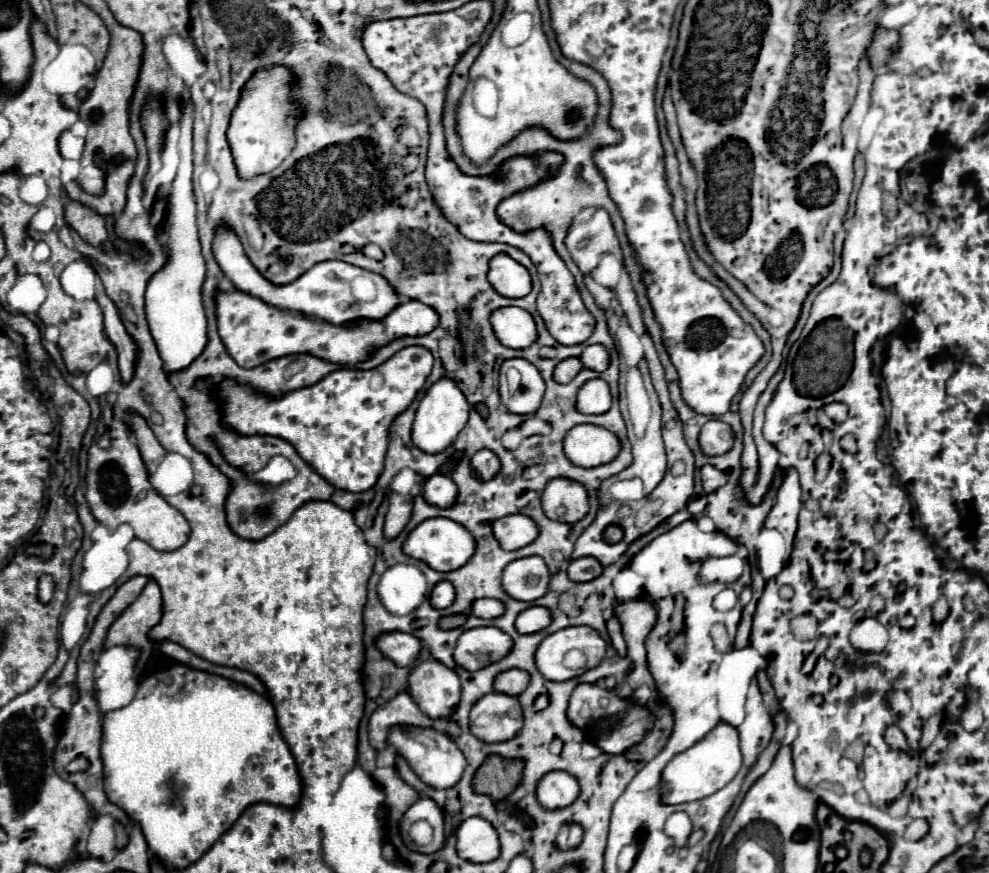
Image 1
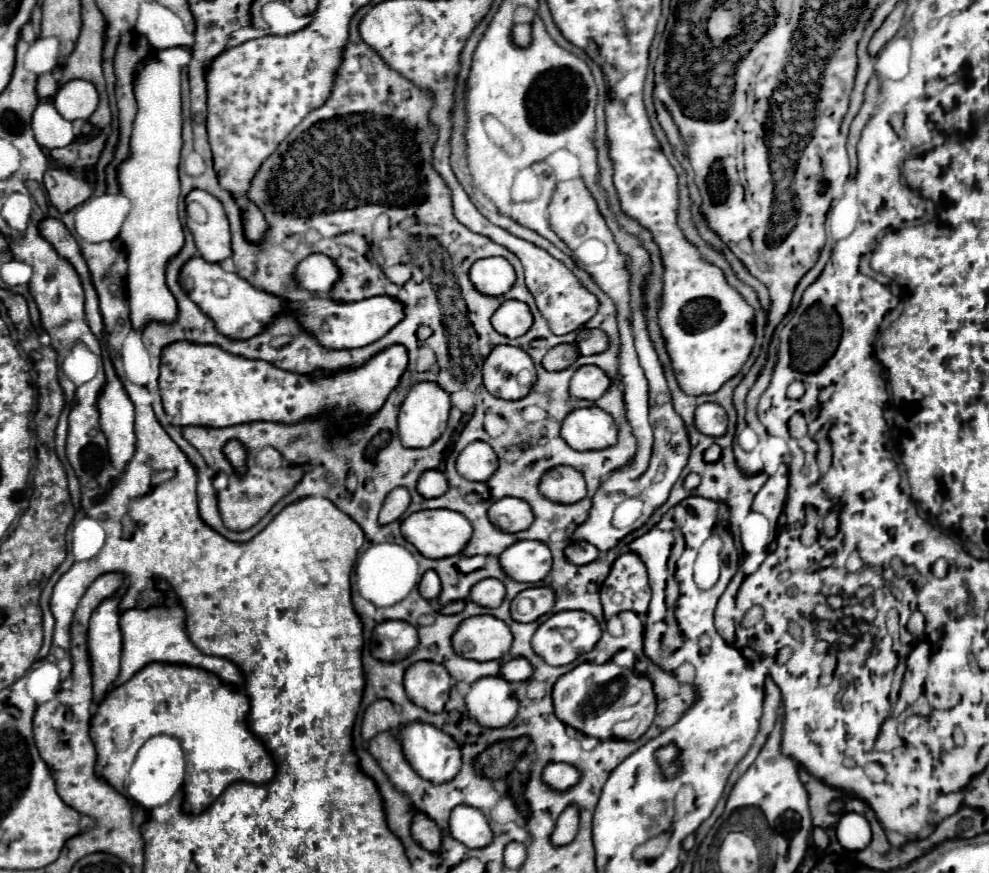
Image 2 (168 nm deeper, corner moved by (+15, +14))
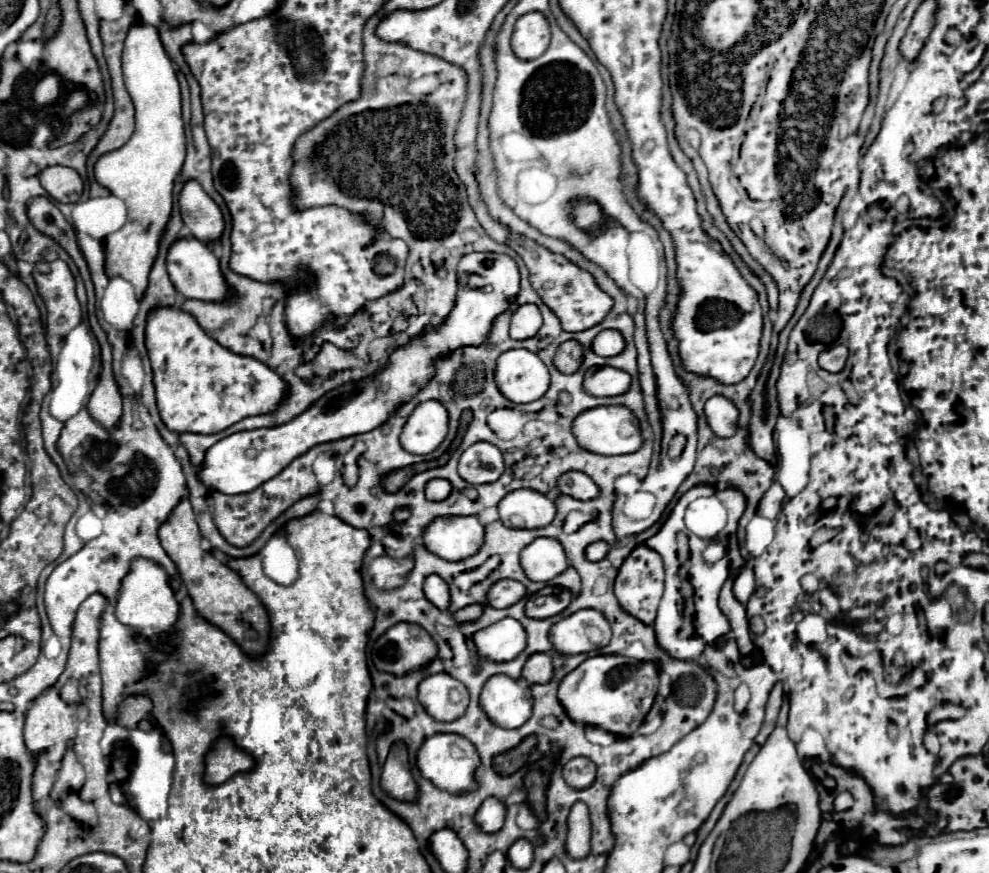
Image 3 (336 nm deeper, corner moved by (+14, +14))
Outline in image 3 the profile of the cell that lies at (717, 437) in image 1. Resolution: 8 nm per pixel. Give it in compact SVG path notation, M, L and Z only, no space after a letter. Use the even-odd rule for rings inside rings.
M715 395L705 403L705 417L717 437L731 437L737 431L739 411L729 399L721 395Z

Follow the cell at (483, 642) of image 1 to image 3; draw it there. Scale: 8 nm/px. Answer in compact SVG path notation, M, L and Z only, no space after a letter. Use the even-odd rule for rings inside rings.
M507 617L473 633L477 653L489 661L511 661L527 645L525 629L519 621Z

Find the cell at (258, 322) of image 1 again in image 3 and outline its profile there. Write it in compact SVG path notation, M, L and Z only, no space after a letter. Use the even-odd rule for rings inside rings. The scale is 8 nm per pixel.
M179 239L171 245L167 255L167 271L171 275L171 281L179 293L183 293L187 299L201 299L201 301L229 301L233 299L233 289L229 289L221 269L219 261L213 255L213 251L197 241L197 239Z

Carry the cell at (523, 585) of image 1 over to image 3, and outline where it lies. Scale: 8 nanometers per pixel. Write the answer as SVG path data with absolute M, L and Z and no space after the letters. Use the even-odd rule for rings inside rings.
M537 537L521 551L521 567L531 581L551 581L563 573L569 563L559 541L549 537Z

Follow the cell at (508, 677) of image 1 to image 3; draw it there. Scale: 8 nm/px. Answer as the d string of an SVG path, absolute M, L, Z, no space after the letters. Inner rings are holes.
M535 653L531 655L521 671L521 677L525 681L533 683L547 683L553 677L553 667L551 667L551 657L547 653Z

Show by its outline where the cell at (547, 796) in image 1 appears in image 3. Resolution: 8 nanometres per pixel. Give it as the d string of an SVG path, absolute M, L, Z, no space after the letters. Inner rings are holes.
M575 757L563 767L565 783L575 789L585 789L595 781L595 765L587 757Z

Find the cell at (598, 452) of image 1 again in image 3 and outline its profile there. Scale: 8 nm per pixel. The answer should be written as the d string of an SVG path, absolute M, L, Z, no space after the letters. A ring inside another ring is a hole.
M595 407L577 415L573 421L573 435L583 449L599 455L621 455L633 453L641 447L641 435L635 415L627 407Z

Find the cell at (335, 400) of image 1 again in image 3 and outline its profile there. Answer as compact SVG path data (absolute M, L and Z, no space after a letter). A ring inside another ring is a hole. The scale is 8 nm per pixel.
M163 307L151 311L145 335L157 407L169 431L219 433L245 417L279 409L289 397L289 385L277 371L255 357L225 349L215 339L207 337L197 321L181 309Z

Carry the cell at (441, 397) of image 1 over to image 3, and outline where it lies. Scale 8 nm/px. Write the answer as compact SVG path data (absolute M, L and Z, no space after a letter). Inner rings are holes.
M441 401L419 403L401 431L401 447L409 453L425 455L435 451L447 435L449 413Z

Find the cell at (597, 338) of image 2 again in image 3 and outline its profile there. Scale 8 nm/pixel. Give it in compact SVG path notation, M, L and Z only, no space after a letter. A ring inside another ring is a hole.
M601 331L591 343L591 349L601 357L613 357L621 353L623 347L625 347L625 341L619 331Z

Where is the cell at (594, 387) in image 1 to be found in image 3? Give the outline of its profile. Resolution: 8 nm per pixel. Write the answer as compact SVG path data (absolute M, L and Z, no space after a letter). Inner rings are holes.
M593 367L585 371L583 389L595 397L621 395L629 389L631 375L615 367Z

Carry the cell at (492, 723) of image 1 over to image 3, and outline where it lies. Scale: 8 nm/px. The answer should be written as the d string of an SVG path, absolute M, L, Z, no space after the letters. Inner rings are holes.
M493 675L491 679L487 679L479 703L495 725L515 729L531 717L533 697L525 679Z

